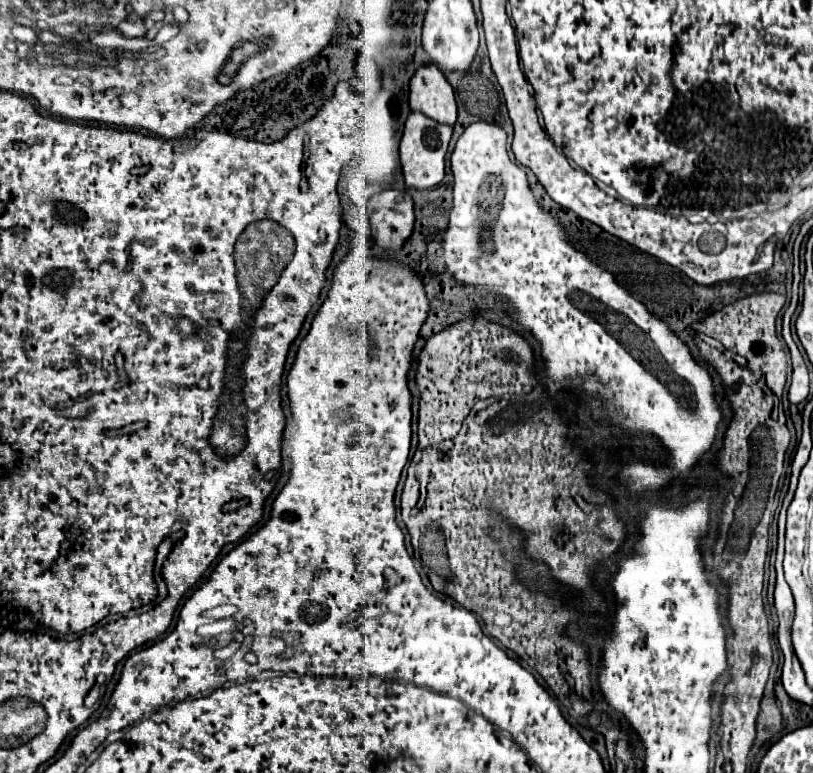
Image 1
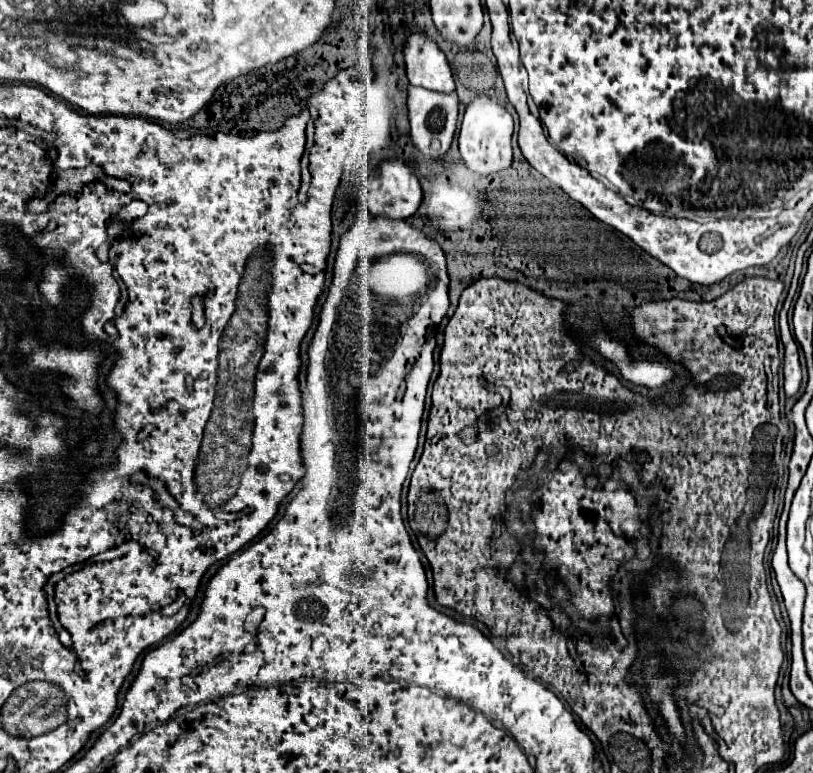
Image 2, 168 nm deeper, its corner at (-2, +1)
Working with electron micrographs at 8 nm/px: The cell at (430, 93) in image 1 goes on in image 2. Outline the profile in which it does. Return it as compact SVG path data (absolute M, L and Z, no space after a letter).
M411 35L405 43L407 79L415 87L425 87L437 93L453 93L455 81L445 55L437 43L425 35Z

